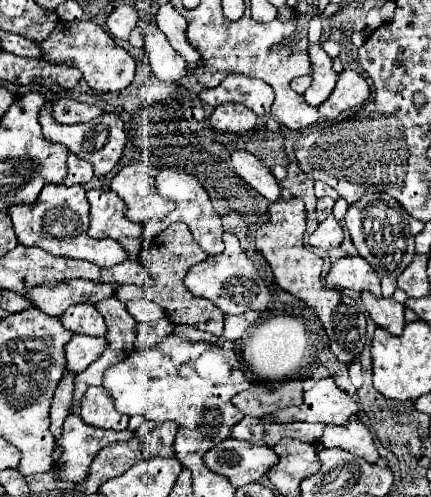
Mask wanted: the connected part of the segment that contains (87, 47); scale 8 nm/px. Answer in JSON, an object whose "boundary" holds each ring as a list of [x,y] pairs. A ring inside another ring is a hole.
{"boundary":[[[58,22],[54,32],[38,44],[44,50],[44,58],[48,62],[72,62],[84,74],[84,80],[94,92],[118,92],[124,90],[134,80],[136,62],[132,56],[120,48],[108,32],[104,32],[94,22],[74,22],[74,26],[66,22]]]}

